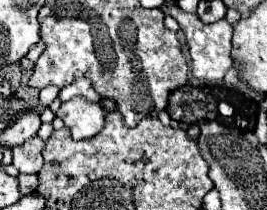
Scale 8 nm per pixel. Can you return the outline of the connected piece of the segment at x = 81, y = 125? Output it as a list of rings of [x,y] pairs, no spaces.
[[[73,98],[63,102],[57,110],[57,116],[71,130],[73,140],[85,140],[99,134],[105,126],[105,110],[101,104],[85,102],[83,98]]]

